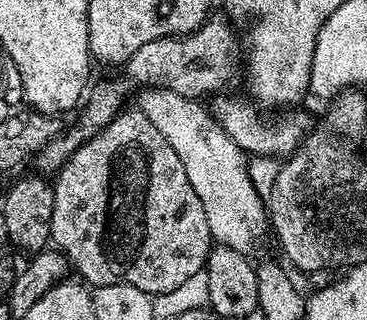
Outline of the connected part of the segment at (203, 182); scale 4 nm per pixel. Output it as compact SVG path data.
M163 86L143 88L138 91L137 109L149 116L149 124L165 136L169 148L177 152L177 160L193 184L193 192L205 208L205 220L209 220L209 232L220 246L242 252L249 251L269 226L265 198L258 194L247 171L248 155L243 153L221 128L220 124L202 101L186 98L177 92L169 92Z

